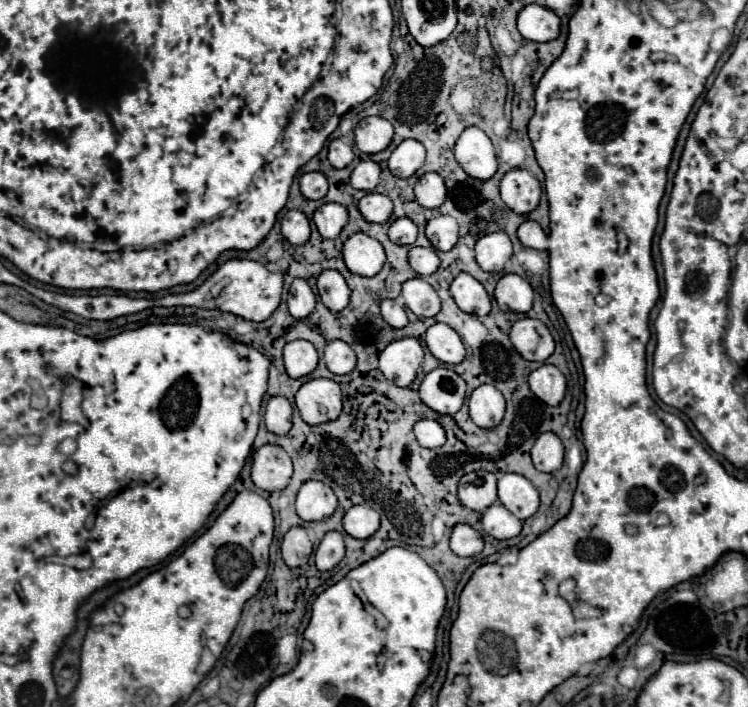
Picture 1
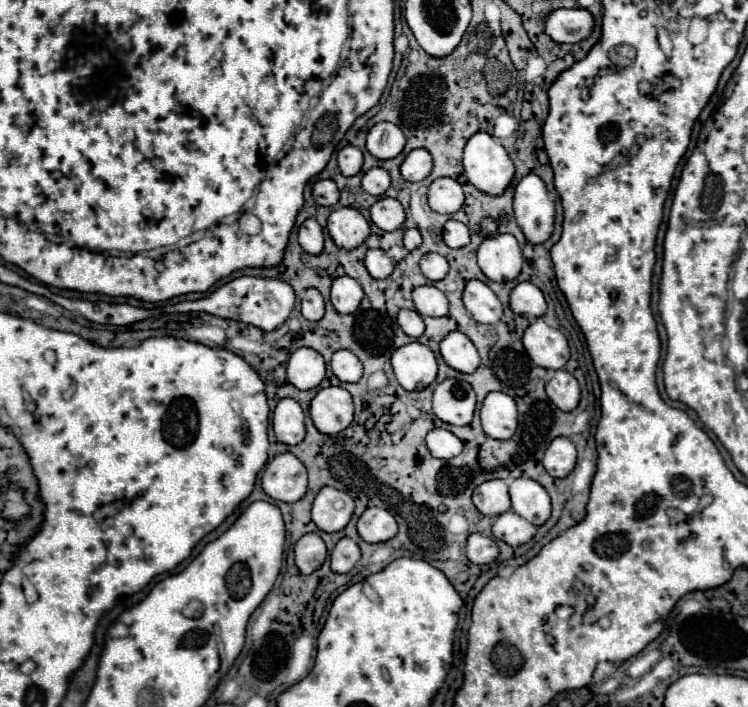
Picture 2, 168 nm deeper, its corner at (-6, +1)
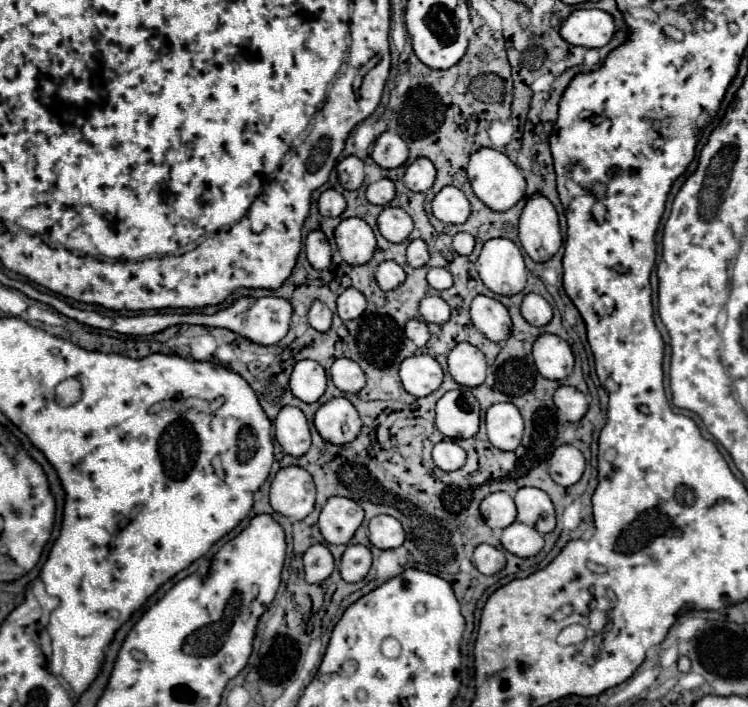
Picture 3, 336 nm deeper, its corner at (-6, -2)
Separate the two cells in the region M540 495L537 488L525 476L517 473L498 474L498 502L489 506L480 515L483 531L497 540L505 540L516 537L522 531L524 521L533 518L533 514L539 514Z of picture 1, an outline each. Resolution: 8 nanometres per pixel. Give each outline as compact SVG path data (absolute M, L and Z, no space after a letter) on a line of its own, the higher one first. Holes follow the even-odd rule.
M500 473L498 474L498 501L501 501L501 504L515 514L519 520L529 521L533 518L533 514L539 514L540 506L540 495L537 491L537 488L533 486L531 481L527 480L525 476L517 473Z
M501 501L489 506L480 515L483 531L497 540L505 540L516 537L522 531L524 521L519 520L515 514L509 512Z

